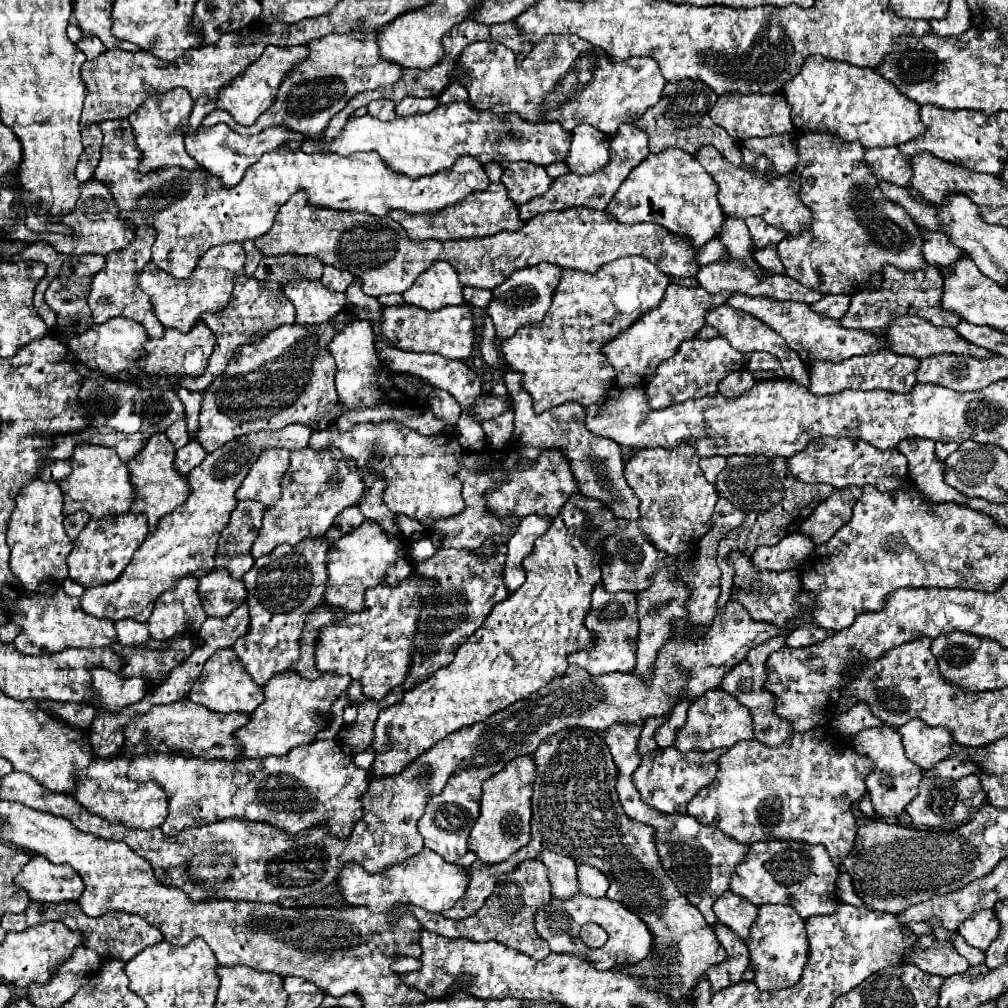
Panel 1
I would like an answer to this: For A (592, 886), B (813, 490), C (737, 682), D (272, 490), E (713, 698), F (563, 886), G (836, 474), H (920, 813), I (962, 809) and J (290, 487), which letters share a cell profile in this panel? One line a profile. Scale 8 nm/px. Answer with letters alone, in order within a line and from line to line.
A
B
C
D
E
F
G
H I
J

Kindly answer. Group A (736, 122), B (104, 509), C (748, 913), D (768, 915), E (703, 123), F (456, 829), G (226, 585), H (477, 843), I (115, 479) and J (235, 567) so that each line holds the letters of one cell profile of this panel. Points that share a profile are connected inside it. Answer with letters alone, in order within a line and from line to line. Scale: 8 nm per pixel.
A
B I
C
D
E
F
G
H
J

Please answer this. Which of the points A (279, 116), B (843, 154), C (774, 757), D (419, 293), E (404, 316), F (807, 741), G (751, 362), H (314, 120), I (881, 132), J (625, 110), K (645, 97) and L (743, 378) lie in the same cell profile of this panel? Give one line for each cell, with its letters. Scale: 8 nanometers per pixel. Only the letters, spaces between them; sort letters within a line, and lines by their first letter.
A H
B
C F
D
E
G
I
J K
L

